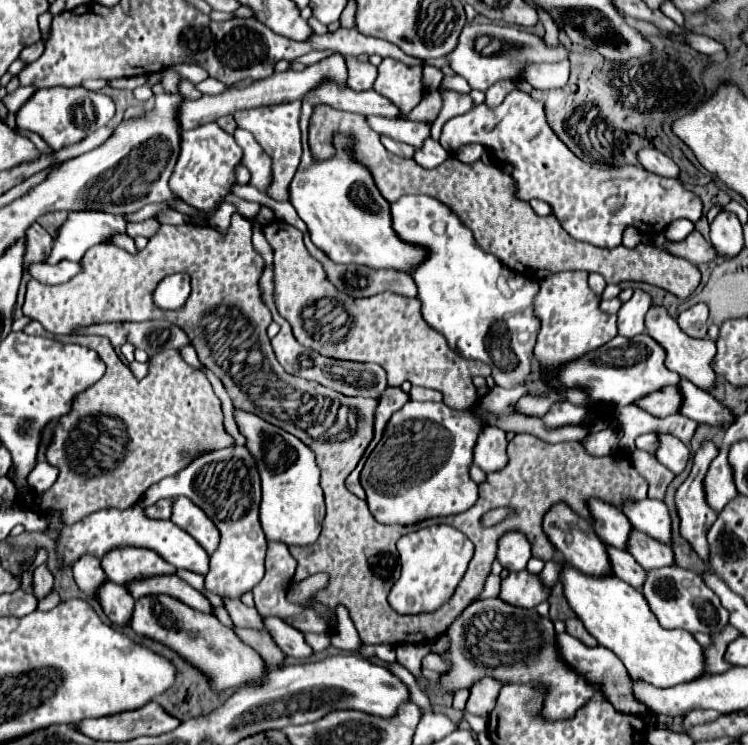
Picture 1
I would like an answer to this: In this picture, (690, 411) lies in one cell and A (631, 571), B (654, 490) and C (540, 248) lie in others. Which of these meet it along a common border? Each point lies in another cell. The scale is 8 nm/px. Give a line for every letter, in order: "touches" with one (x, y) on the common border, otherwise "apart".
A: apart
B: apart
C: apart

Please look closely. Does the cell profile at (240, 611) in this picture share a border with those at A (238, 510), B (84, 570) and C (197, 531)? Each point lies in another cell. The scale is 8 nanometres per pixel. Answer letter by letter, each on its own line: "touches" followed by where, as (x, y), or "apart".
A: touches (231, 597)
B: apart
C: apart

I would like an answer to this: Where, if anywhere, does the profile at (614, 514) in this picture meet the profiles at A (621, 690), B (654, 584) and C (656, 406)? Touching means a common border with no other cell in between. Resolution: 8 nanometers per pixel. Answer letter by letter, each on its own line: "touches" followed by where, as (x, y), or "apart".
A: apart
B: apart
C: apart

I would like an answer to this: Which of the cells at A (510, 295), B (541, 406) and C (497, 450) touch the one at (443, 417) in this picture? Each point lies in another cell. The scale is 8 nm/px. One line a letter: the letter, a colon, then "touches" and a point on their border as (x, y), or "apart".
A: touches (517, 386)
B: touches (533, 396)
C: touches (476, 442)

